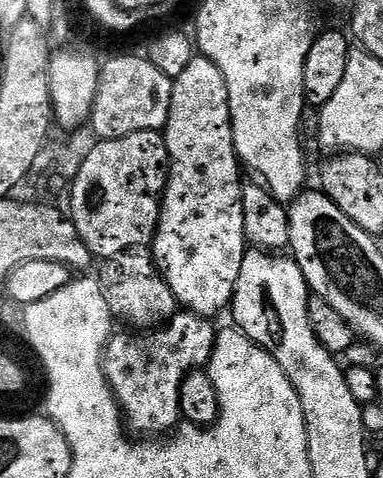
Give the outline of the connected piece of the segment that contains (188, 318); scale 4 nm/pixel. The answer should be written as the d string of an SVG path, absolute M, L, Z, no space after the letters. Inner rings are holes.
M190 312L176 313L170 322L146 332L112 333L103 349L103 371L115 400L125 419L128 431L136 430L139 436L167 436L181 422L181 386L183 381L196 372L202 371L210 362L215 351L216 323L210 318Z

